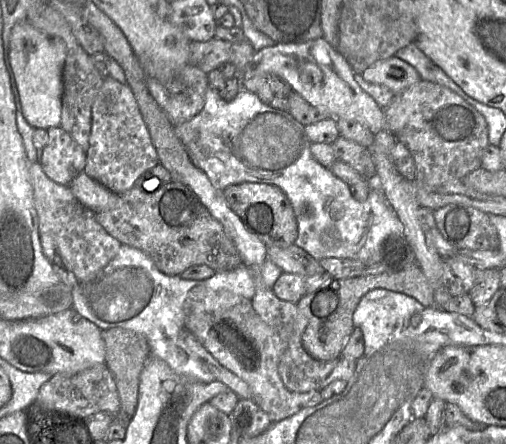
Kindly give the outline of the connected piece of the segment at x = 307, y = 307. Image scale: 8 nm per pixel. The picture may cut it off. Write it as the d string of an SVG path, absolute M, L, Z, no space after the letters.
M364 276L334 279L311 293L306 293L296 304L298 311L307 319L307 326L302 334L302 345L313 358L321 361L338 359L351 335L353 315L361 298L370 290L378 289L365 283Z

